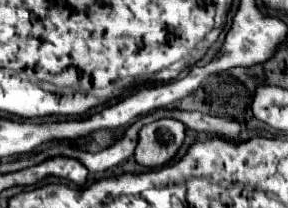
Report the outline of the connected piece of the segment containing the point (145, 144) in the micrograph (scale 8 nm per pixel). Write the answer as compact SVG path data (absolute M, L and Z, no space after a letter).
M161 118L139 132L135 160L145 168L161 168L169 164L185 140L185 126L179 120Z

